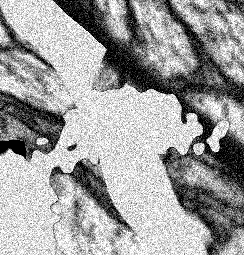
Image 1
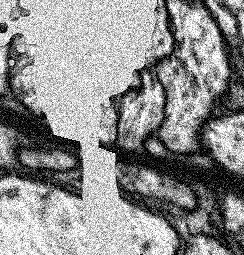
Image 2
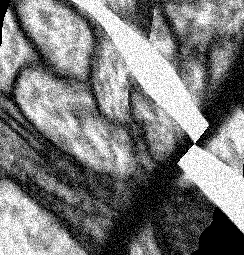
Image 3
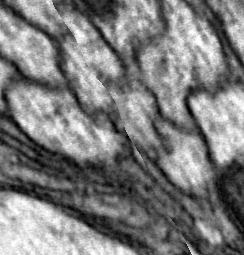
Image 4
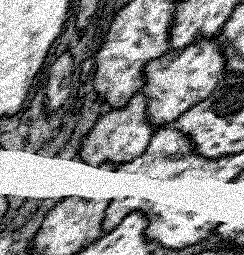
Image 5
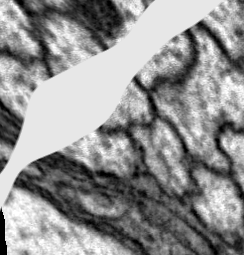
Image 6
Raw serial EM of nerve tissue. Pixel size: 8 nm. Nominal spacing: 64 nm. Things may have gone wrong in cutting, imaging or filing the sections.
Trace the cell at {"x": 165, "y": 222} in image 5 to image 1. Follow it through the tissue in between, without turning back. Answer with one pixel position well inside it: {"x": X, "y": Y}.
{"x": 159, "y": 52}

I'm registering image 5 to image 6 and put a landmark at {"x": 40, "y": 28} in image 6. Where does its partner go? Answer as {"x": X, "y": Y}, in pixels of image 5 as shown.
{"x": 198, "y": 48}

